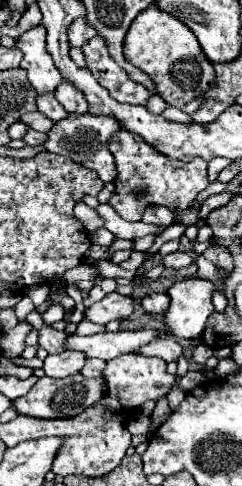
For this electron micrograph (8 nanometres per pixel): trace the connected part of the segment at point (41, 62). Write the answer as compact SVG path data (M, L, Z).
M37 25L23 33L17 39L17 47L23 51L21 67L27 71L27 79L37 95L53 93L61 83L61 75L51 55L45 51L45 27Z

